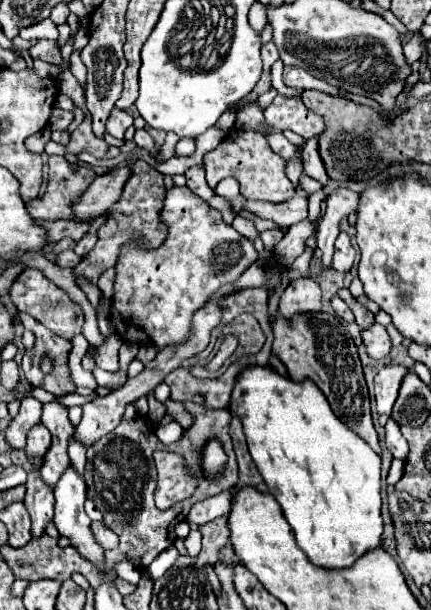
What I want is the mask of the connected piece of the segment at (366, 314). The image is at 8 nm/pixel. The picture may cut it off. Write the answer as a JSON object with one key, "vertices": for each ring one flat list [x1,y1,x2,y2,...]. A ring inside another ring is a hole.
{"vertices":[[341,288,337,294,347,302,347,306,351,308,351,312,355,314,355,322,357,322,361,328,367,328,367,326,373,322,373,314,371,314,363,304,357,302,357,298,349,292,349,288]]}

